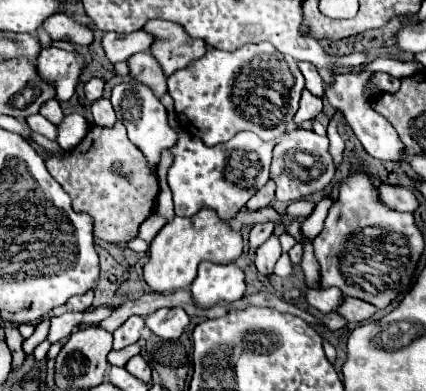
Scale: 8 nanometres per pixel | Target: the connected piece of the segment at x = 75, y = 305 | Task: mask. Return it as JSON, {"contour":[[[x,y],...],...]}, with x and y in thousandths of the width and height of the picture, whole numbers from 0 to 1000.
{"contour":[[[207,744],[188,760],[164,765],[150,785],[131,785],[122,801],[127,806],[150,806],[150,801],[164,801],[164,795],[202,795],[202,790],[216,785],[216,765],[221,765],[221,744]]]}

